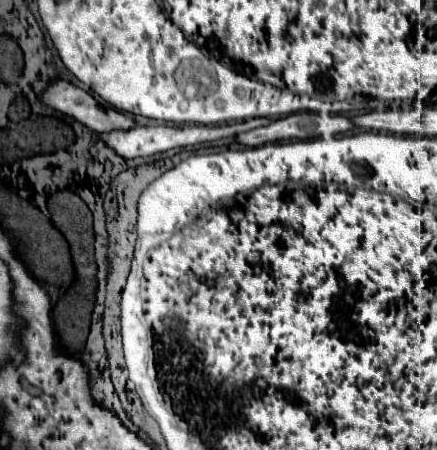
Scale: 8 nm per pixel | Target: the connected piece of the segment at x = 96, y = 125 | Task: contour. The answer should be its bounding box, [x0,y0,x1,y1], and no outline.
[42,80,136,132]

